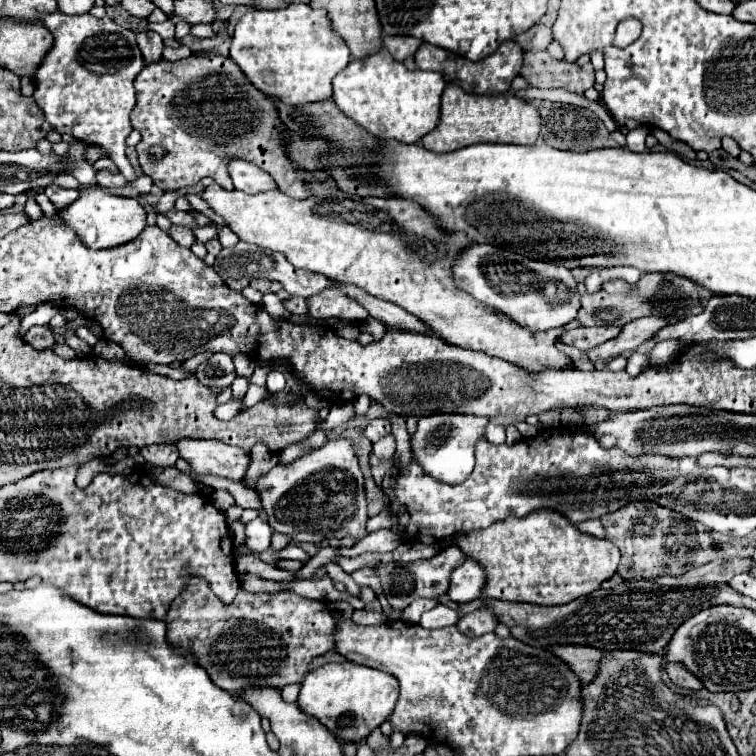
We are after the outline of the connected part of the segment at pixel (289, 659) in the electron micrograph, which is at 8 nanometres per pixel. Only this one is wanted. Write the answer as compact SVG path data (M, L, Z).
M203 581L191 583L169 607L169 613L165 617L169 631L167 639L175 647L183 647L187 653L195 657L195 663L201 665L211 681L229 691L231 695L241 695L247 687L273 687L283 689L289 683L301 683L307 675L309 663L325 655L335 647L335 631L337 631L337 619L329 613L329 607L325 601L307 599L293 591L281 591L281 593L249 593L241 589L237 597L231 603L223 603L219 597L215 597Z

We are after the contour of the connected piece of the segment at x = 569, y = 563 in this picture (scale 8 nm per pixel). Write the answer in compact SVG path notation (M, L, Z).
M551 509L531 511L525 517L515 517L511 513L483 531L469 531L457 535L457 545L465 555L471 555L485 567L487 587L483 589L483 597L503 601L525 601L537 605L563 605L569 603L571 599L577 599L579 595L587 595L599 589L605 579L616 573L621 559L615 543L581 533L577 525L573 525L567 517L563 517L563 513Z

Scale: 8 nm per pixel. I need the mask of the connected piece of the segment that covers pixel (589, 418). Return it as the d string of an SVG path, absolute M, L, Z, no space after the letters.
M583 407L583 413L585 413L585 423L599 423L609 415L607 409L591 409L591 407Z

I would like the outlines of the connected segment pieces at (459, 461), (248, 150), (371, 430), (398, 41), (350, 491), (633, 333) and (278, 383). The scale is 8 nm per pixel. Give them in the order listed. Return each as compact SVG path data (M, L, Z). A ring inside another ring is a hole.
M429 415L421 417L417 423L417 431L411 437L411 451L415 461L423 467L425 473L431 477L457 485L463 483L473 467L475 467L475 445L485 439L487 431L487 417L475 417L475 415Z
M191 55L179 61L159 59L147 63L141 69L141 73L135 79L135 89L137 89L137 105L131 113L131 123L133 129L141 131L141 141L137 145L139 163L145 175L149 175L153 183L159 185L163 191L195 185L203 177L213 177L213 181L217 181L223 189L233 189L231 179L227 175L227 159L239 157L267 171L275 179L279 191L283 191L285 195L291 195L295 199L305 199L311 195L305 183L301 181L299 169L287 163L287 155L279 151L279 127L283 123L279 115L275 115L271 99L263 95L259 89L255 89L231 59L221 55L217 57ZM155 145L161 145L165 149L165 155L161 159L149 153L149 149Z
M377 417L373 421L369 421L369 425L365 427L365 435L371 443L379 441L381 437L391 433L391 419L389 417Z
M385 37L383 39L385 47L391 51L391 55L397 59L397 61L405 61L407 57L415 55L415 51L419 49L419 45L423 43L421 39L415 39L415 37Z
M329 439L323 447L299 457L293 465L275 465L263 475L255 491L261 491L261 503L269 515L269 525L291 537L295 543L321 543L331 537L353 537L361 541L367 535L367 499L365 479L351 439Z
M651 317L635 319L635 321L627 323L627 325L623 327L623 331L621 331L617 337L609 339L607 343L597 345L597 347L591 349L591 351L583 351L583 353L585 353L585 357L587 357L589 361L593 361L593 363L603 363L603 361L607 361L607 359L611 359L611 357L617 357L617 355L621 355L621 353L625 353L625 351L635 349L635 347L641 345L647 337L651 337L657 329L661 329L661 327L665 327L665 325L667 325L665 319L651 319Z
M271 371L271 373L267 375L267 389L269 389L269 393L279 393L279 391L283 391L283 389L285 389L285 377L283 377L283 373Z

